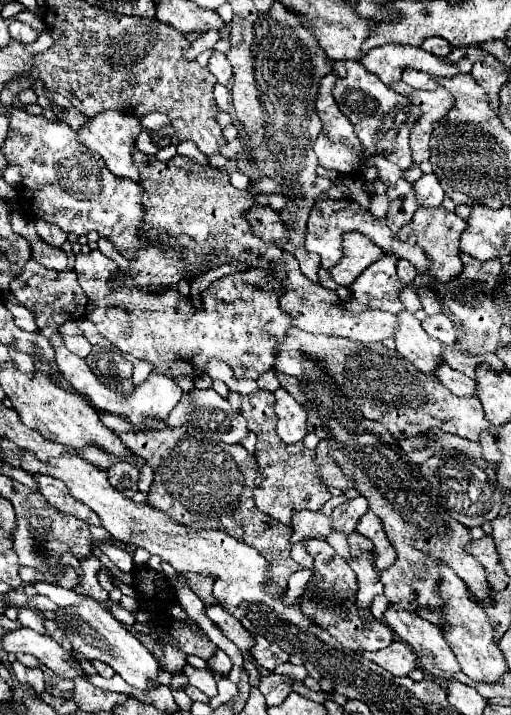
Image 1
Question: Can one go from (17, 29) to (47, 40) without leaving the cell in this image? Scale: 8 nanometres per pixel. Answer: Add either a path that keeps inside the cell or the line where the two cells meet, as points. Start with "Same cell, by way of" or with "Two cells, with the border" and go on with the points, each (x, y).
Two cells, with the border (25, 46), (34, 43), (39, 38), (40, 34)

